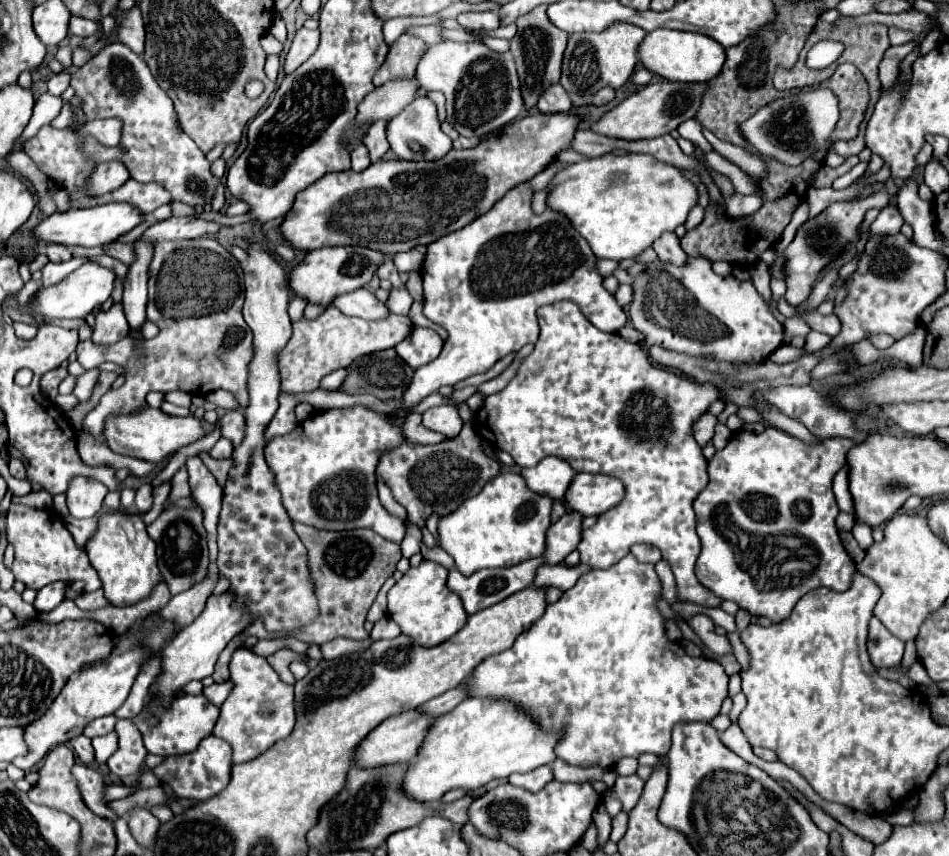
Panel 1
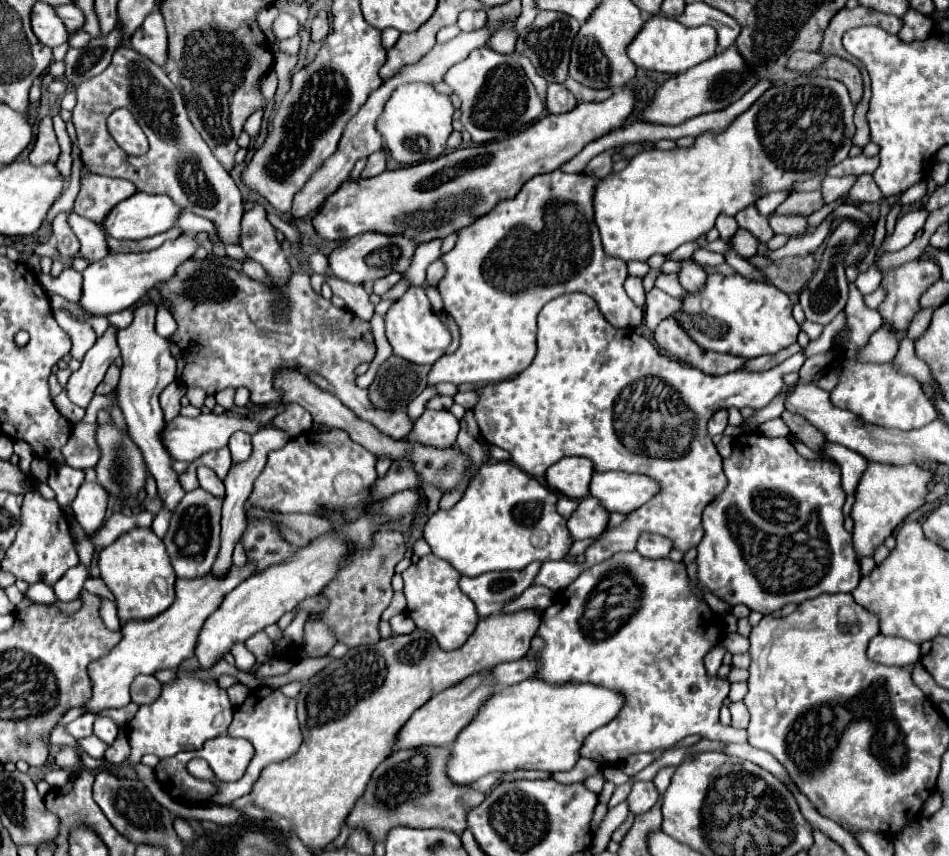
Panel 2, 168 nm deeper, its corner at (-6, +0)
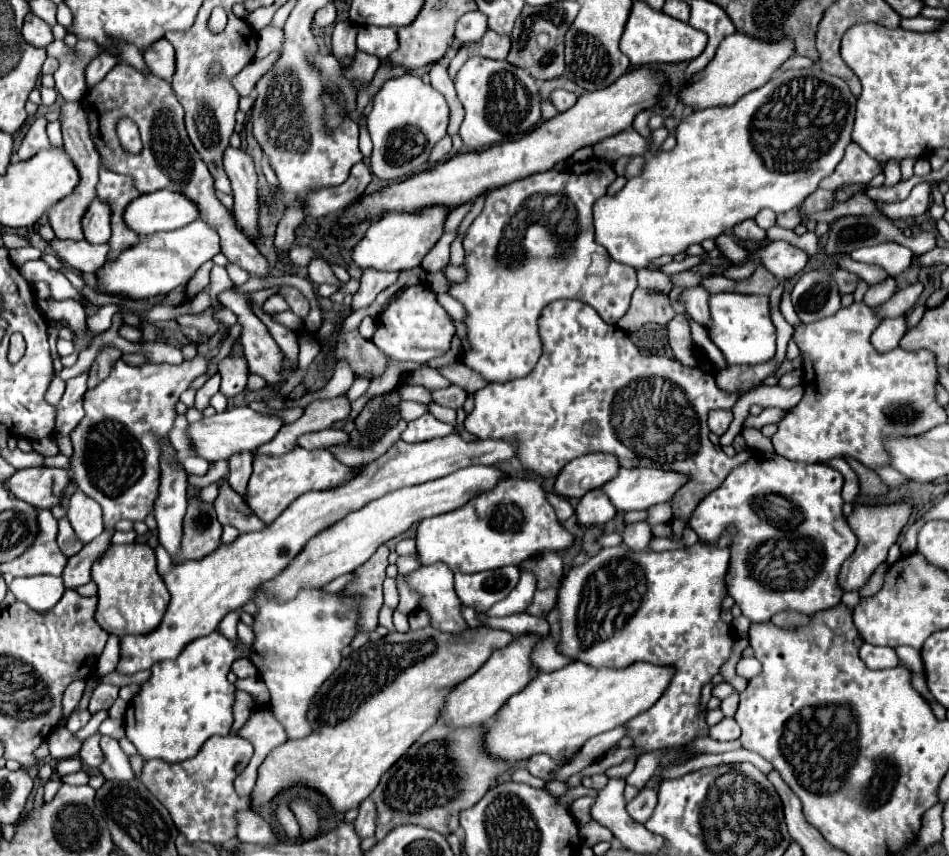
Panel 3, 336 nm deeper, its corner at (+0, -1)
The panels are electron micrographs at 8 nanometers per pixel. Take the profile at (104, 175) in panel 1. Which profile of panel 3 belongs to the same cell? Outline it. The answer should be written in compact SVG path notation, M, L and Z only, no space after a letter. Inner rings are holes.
M90 202L86 214L82 216L84 238L92 244L102 244L110 240L110 210L106 210L106 202Z

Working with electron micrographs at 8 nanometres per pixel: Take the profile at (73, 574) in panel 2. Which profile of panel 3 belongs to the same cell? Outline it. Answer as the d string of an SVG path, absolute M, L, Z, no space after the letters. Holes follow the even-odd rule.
M218 348L212 350L208 356L196 356L194 360L184 360L180 366L170 366L170 364L144 364L144 366L128 366L122 360L118 360L114 364L112 374L102 380L94 390L88 390L84 396L84 418L80 420L80 424L74 428L74 432L70 434L72 444L74 444L74 456L72 456L72 470L74 476L72 480L76 480L78 488L94 498L104 512L104 534L98 536L96 540L92 540L90 544L86 544L76 556L68 558L66 570L62 572L62 580L64 580L64 588L78 588L82 584L90 582L90 568L94 564L96 558L100 558L100 554L106 550L106 546L110 544L114 524L122 518L128 518L132 522L136 520L144 520L150 512L152 512L152 504L154 498L158 496L158 480L160 480L160 470L158 470L158 456L160 456L160 448L158 448L158 440L168 440L168 430L172 428L176 410L174 404L178 402L180 394L190 386L190 382L206 372L206 364L212 356L218 354Z

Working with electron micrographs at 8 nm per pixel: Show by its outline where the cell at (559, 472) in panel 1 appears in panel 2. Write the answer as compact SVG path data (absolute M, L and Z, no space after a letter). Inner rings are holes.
M564 457L548 469L546 481L550 489L572 499L582 499L590 493L592 475L594 465L588 457Z

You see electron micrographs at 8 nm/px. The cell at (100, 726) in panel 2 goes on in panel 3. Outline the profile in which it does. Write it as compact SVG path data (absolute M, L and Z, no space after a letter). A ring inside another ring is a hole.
M102 736L100 738L100 748L106 756L104 764L100 766L100 772L106 780L132 780L134 778L128 756L122 752L118 740L114 740L110 736Z

